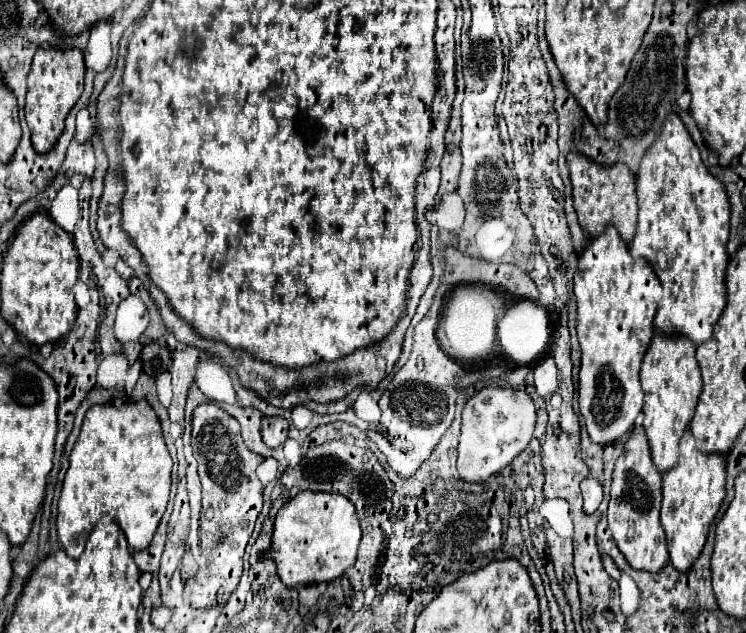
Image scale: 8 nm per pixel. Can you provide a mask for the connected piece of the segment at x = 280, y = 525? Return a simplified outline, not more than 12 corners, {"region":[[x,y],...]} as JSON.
{"region":[[299,492],[275,518],[285,586],[355,564],[359,520],[339,492]]}

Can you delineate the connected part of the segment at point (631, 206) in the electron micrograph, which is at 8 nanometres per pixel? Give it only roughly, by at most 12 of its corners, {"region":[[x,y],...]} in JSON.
{"region":[[571,152],[567,166],[581,228],[637,228],[635,176]]}

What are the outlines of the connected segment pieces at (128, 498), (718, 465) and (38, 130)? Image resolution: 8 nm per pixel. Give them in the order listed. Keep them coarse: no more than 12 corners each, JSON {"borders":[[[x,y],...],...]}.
{"borders":[[[149,404],[89,408],[57,532],[73,560],[105,516],[147,550],[173,466]],[[687,430],[663,474],[671,564],[689,572],[725,498],[725,458]],[[37,50],[25,120],[47,154],[83,92],[81,50]]]}

